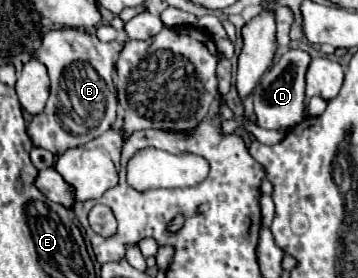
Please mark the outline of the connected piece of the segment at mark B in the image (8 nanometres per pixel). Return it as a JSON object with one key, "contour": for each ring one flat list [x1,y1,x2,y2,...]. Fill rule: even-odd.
{"contour":[[60,29,44,35,42,47,36,51,36,59,46,65,52,85,44,111,34,115,26,127,34,147,62,155,68,149,86,145,112,127,118,103,112,81,114,55,122,45,122,39,102,43,96,35,90,35,84,29]]}

